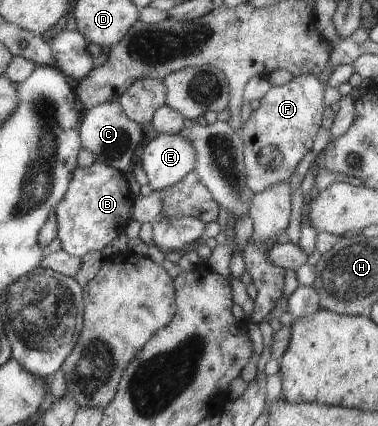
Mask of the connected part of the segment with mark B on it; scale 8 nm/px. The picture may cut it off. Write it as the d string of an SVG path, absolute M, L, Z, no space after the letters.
M95 161L91 166L77 167L68 191L54 211L61 249L80 258L88 251L101 251L130 223L130 206L134 200L125 174L111 165Z

